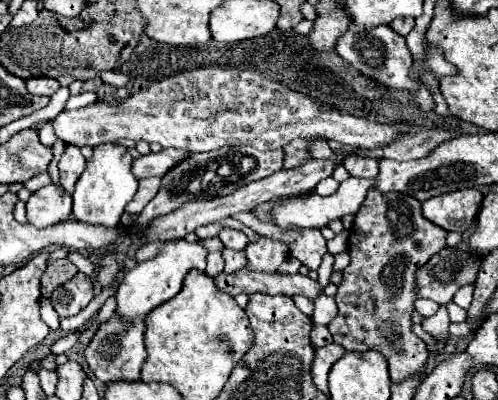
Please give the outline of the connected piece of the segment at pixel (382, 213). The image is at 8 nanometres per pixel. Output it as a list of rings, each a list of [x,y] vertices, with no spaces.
[[[368,190],[366,200],[362,202],[360,210],[356,212],[354,226],[350,230],[350,264],[344,268],[344,278],[338,284],[336,292],[336,304],[338,304],[338,316],[328,324],[328,330],[336,344],[340,344],[346,350],[366,352],[366,350],[378,350],[386,354],[388,366],[390,366],[390,378],[392,382],[400,382],[408,378],[408,374],[424,372],[424,364],[428,358],[426,344],[410,330],[410,314],[414,310],[414,272],[420,268],[428,258],[432,258],[436,252],[440,252],[446,246],[446,230],[432,224],[422,216],[422,202],[412,196],[402,196],[398,192],[380,192],[380,190]]]

